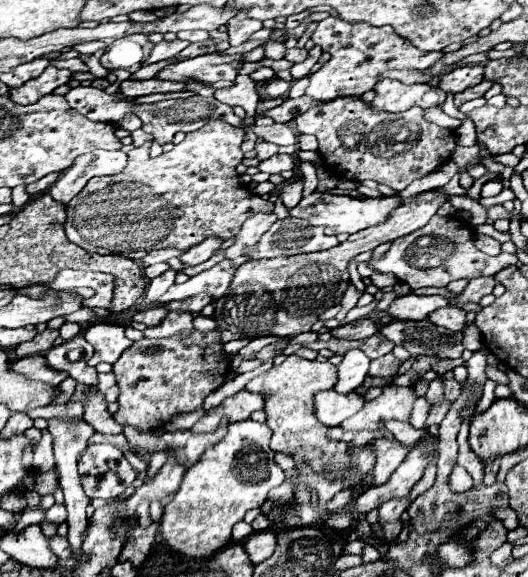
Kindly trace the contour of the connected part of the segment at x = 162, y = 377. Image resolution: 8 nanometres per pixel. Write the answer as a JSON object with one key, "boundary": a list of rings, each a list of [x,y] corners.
{"boundary":[[[185,330],[171,338],[141,338],[133,342],[113,364],[119,384],[119,410],[113,418],[139,430],[163,428],[175,414],[195,412],[203,400],[217,390],[231,370],[231,356],[225,354],[221,330]]]}

